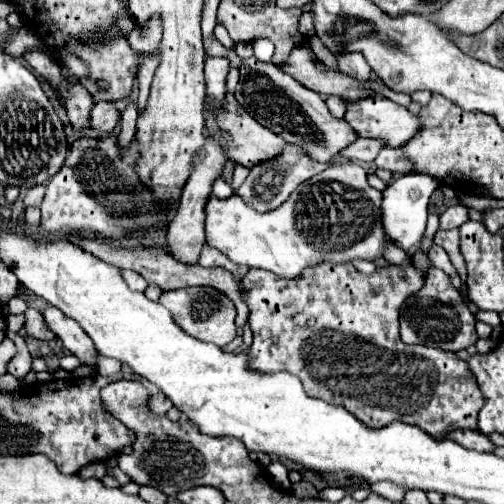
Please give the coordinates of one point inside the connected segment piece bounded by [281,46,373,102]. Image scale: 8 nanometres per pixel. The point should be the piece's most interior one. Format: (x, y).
(299, 64)

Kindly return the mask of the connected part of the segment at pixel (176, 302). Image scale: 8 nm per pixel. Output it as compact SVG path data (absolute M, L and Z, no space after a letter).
M195 286L183 290L167 290L159 296L159 304L163 304L171 312L173 320L189 336L195 336L203 342L211 342L217 346L227 346L235 338L235 306L223 292L215 288Z

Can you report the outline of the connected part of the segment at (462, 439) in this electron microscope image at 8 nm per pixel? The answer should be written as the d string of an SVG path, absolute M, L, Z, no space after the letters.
M455 430L449 434L449 438L469 450L477 450L477 452L493 452L495 450L495 444L477 430Z

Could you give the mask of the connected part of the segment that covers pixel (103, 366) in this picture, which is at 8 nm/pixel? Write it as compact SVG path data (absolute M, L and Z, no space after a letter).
M99 356L99 366L97 366L97 370L99 370L99 374L103 374L103 376L117 374L117 372L121 370L121 362L117 362L117 360L113 360L113 358L103 358L103 356Z

